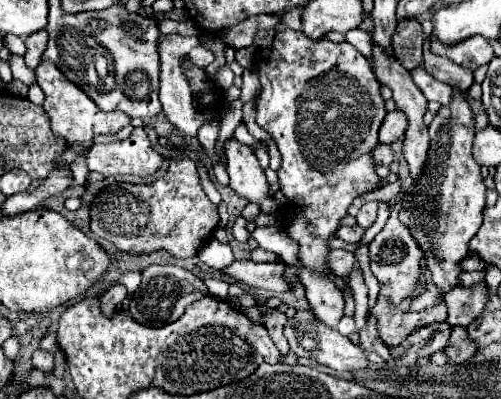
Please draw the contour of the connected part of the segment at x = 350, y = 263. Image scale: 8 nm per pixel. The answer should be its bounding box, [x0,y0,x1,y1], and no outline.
[328,250,356,278]

